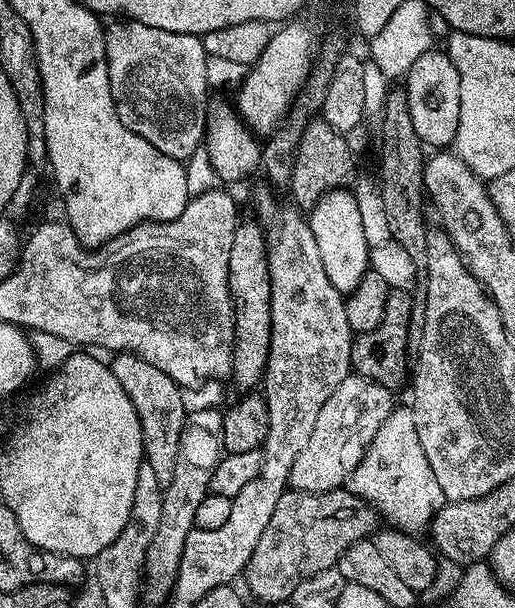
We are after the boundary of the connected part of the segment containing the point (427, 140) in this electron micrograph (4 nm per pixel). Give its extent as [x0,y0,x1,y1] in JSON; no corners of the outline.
[403,51,461,150]

